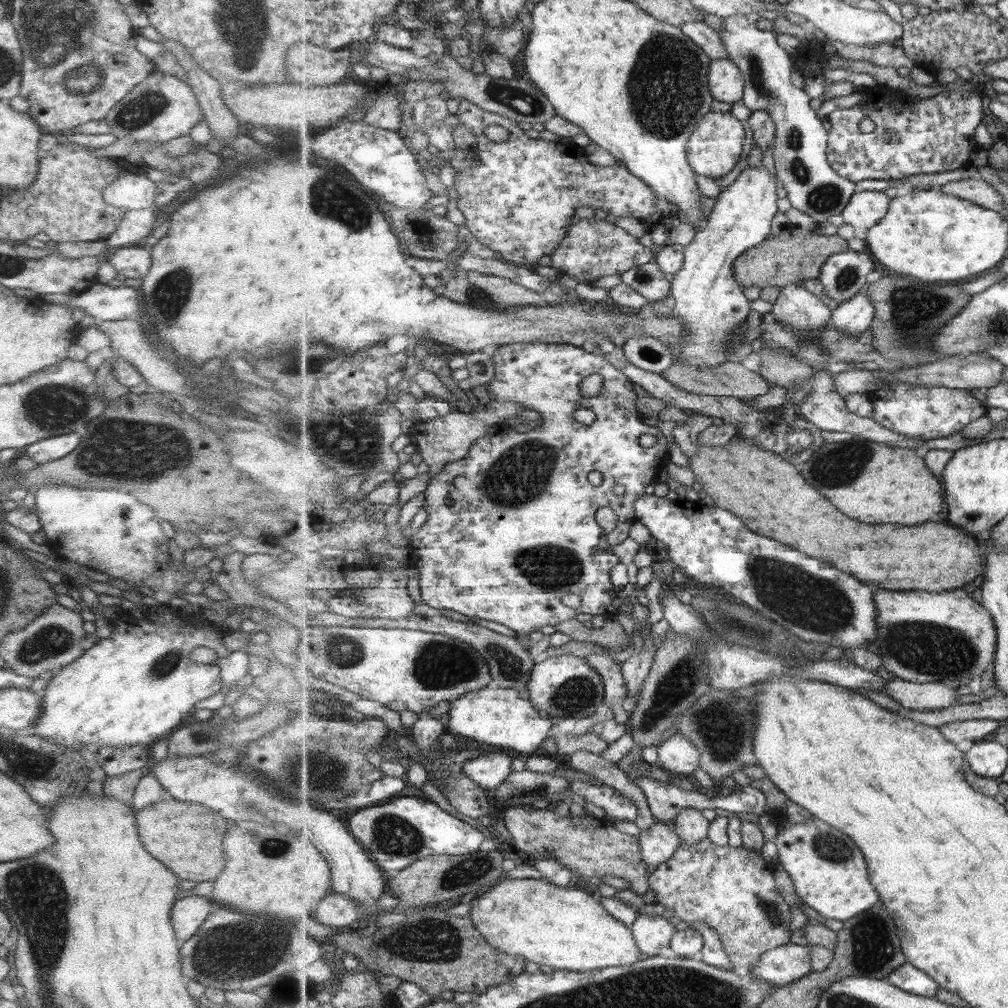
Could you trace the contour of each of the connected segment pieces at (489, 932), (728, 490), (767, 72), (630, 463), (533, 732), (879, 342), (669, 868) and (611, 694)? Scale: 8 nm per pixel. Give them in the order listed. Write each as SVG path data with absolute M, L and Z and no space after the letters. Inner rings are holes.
M502 878L494 886L483 890L481 893L469 898L470 904L470 917L481 931L481 934L495 947L499 948L503 952L514 954L515 956L524 956L527 961L535 962L538 965L551 966L554 970L568 970L587 972L597 969L604 969L614 966L625 966L628 964L635 964L639 962L641 958L641 951L636 943L632 927L627 924L623 924L617 917L613 916L602 904L599 896L596 893L585 892L585 890L579 890L576 887L560 887L556 884L551 884L549 881L543 879L534 878Z
M737 436L725 446L698 444L696 455L690 457L689 469L695 475L694 487L700 494L713 496L717 500L717 506L737 514L745 520L748 528L761 532L763 536L781 541L807 556L831 562L845 572L851 572L853 576L865 580L867 584L877 584L877 588L947 592L951 588L961 588L973 582L979 574L985 573L979 542L973 536L961 532L959 528L941 522L925 522L919 526L893 526L893 524L873 526L853 520L841 514L841 510L835 504L831 504L831 500L827 500L817 488L811 486L793 464L789 464L775 452L759 448L747 439Z
M750 12L744 15L735 15L723 18L723 29L721 40L723 46L729 51L731 59L741 70L743 70L746 85L744 88L744 99L742 100L751 111L766 110L771 113L773 120L777 123L777 136L774 143L774 166L780 184L787 190L789 201L793 208L811 216L815 222L825 224L831 216L842 214L844 208L850 203L851 197L857 192L854 182L843 178L832 166L828 159L829 131L823 126L824 119L819 118L817 110L811 106L811 97L801 88L796 88L791 82L791 68L793 64L792 54L779 46L775 31L759 30L764 14Z
M525 342L517 344L508 344L490 350L492 360L494 361L494 376L495 378L487 385L494 396L493 404L506 404L508 402L518 402L527 410L535 410L542 416L542 424L534 430L528 432L517 432L499 428L492 434L487 434L484 438L477 439L471 445L469 454L461 460L447 463L446 467L440 472L431 477L427 482L427 488L424 490L425 501L423 506L428 512L427 524L413 534L409 546L414 547L413 554L417 556L416 568L419 574L419 587L421 597L429 606L436 609L449 609L464 614L471 618L482 618L493 622L501 623L507 628L512 629L515 633L531 634L543 626L555 626L559 622L575 618L587 618L591 615L603 614L606 617L613 617L619 612L619 607L613 604L614 591L617 588L612 581L612 568L615 568L620 563L620 558L612 551L612 546L621 544L626 538L630 537L632 526L635 523L636 502L645 495L647 488L647 480L649 484L657 482L657 474L659 468L665 464L668 459L667 442L670 439L665 436L665 433L655 425L649 426L643 422L643 412L637 410L635 402L637 402L637 392L633 388L633 382L621 372L614 364L611 364L603 355L598 352L589 353L583 350L583 345L580 342L576 345L572 343L544 343L544 342ZM591 374L601 374L605 382L603 392L599 396L593 398L585 398L581 395L581 382L583 378L591 376ZM579 408L587 408L594 411L596 419L590 425L583 424L579 420L575 420L575 410ZM643 434L652 434L657 438L656 445L645 448L641 444L641 436ZM591 472L600 472L603 476L602 483L597 487L589 482L589 474ZM621 484L625 486L625 493L617 495L613 492L613 488ZM603 506L609 506L618 515L618 524L614 530L605 534L605 530L597 524L595 520L595 512ZM565 594L576 594L581 598L581 607L577 609L570 608L567 604L561 602L561 598Z
M498 685L468 692L452 701L448 714L447 731L451 734L532 756L541 753L541 744L551 735L551 726L555 724L554 720L543 717L529 699L521 697L517 689Z
M885 276L870 284L867 293L871 297L876 312L875 322L870 328L870 332L874 336L874 350L887 360L901 360L903 362L901 368L921 366L925 362L930 363L945 357L938 356L934 352L934 348L932 348L933 334L945 326L951 318L957 318L957 314L961 314L969 306L973 296L965 291L961 292L961 288L957 284L927 284L927 286L923 286L921 282L915 282L909 278L891 278L891 276Z
M709 837L697 844L681 845L677 853L650 875L655 902L674 912L674 918L691 926L705 922L719 934L732 966L751 970L768 950L791 942L791 906L777 890L775 874L760 851L721 846Z
M602 652L587 654L586 661L603 677L605 705L615 711L615 720L625 722L628 719L628 712L623 701L628 695L628 688L622 673L622 665Z

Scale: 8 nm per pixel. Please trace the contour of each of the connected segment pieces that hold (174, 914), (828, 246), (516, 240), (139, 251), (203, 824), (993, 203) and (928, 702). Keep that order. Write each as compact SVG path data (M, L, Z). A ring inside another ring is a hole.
M193 894L175 899L169 911L169 920L178 945L197 930L210 910L211 900L205 897Z
M787 229L781 234L769 237L759 246L745 252L735 262L735 277L744 288L750 286L758 287L761 290L767 286L777 286L781 289L785 286L803 284L807 280L820 278L820 269L823 264L833 256L850 250L847 240L834 236L821 236L814 230Z
M459 100L457 112L459 122L465 123L477 135L478 143L471 148L475 162L458 172L453 184L457 190L457 206L465 216L464 226L472 235L506 262L529 266L538 263L543 256L552 256L560 249L560 242L566 238L565 231L577 220L576 206L601 208L615 217L632 216L641 222L658 213L655 197L659 195L641 177L635 176L624 164L597 166L589 162L589 154L582 149L572 148L570 144L554 143L553 140L529 138L516 120L489 112L468 100ZM492 124L503 126L509 132L505 142L493 142L486 133Z
M122 247L111 250L106 258L117 274L122 274L125 279L141 279L150 266L150 255L145 248Z
M165 797L136 811L134 821L138 839L145 851L179 880L211 882L221 872L225 864L221 846L225 820L209 812L208 808Z
M980 178L951 181L944 184L941 190L997 212L1005 210L1003 196L991 184Z
M901 677L887 681L885 694L901 704L904 710L929 712L956 705L959 693L956 688L945 683L921 684L909 682Z

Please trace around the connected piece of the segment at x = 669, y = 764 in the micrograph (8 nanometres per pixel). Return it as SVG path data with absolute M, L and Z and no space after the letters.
M675 733L657 748L657 766L670 774L682 774L689 778L700 768L701 752L699 748L685 738L683 734Z

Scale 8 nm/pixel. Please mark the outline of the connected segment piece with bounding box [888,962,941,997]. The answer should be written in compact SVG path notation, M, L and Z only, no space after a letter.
M907 962L896 968L888 979L897 988L905 989L905 992L912 992L921 996L936 996L936 990L941 986L928 973Z

